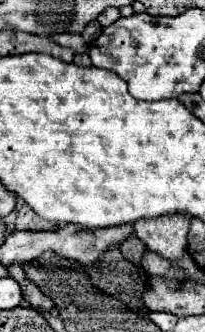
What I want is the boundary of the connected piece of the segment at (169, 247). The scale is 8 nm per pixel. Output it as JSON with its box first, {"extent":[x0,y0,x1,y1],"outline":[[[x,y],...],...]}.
{"extent":[135,213,189,259],"outline":[[[171,213],[169,217],[155,217],[147,221],[135,221],[135,235],[147,245],[149,251],[167,259],[179,259],[187,251],[189,217]]]}

